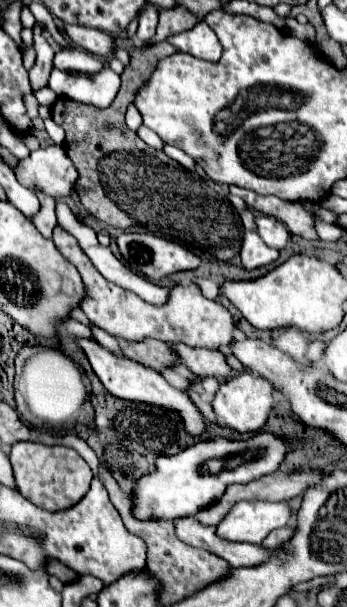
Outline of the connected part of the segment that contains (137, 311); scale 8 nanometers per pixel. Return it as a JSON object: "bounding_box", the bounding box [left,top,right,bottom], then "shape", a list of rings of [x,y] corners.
{"bounding_box":[52,226,234,348],"shape":[[[56,226],[56,232],[52,236],[56,248],[78,268],[82,282],[86,286],[86,296],[80,302],[82,312],[88,316],[92,324],[98,328],[110,332],[116,338],[122,340],[142,340],[144,336],[152,336],[162,342],[182,342],[188,346],[204,346],[204,348],[218,348],[218,346],[228,346],[232,342],[232,330],[234,330],[234,320],[230,312],[212,302],[206,300],[196,284],[190,286],[176,286],[172,288],[172,294],[168,298],[168,304],[164,306],[152,306],[144,300],[140,300],[136,294],[130,290],[124,290],[108,280],[92,266],[88,256],[80,252],[78,240],[68,234],[62,226]]]}

